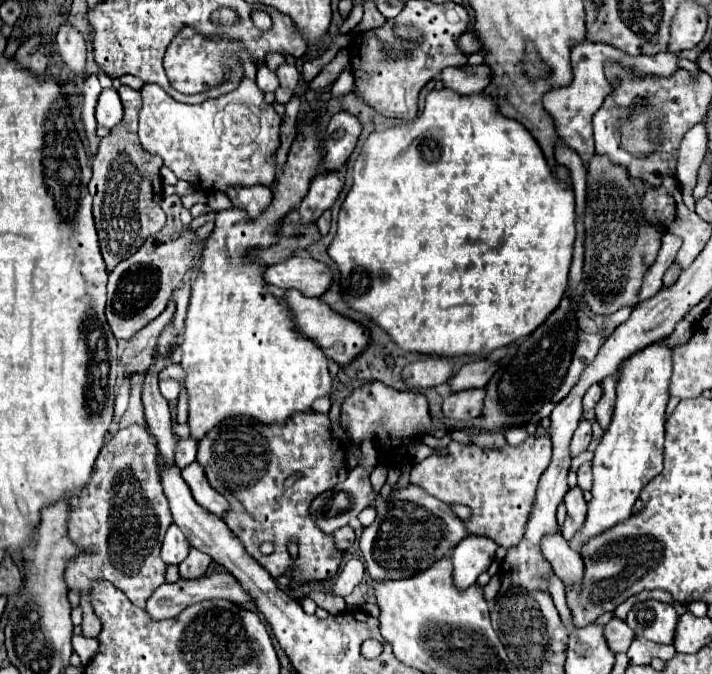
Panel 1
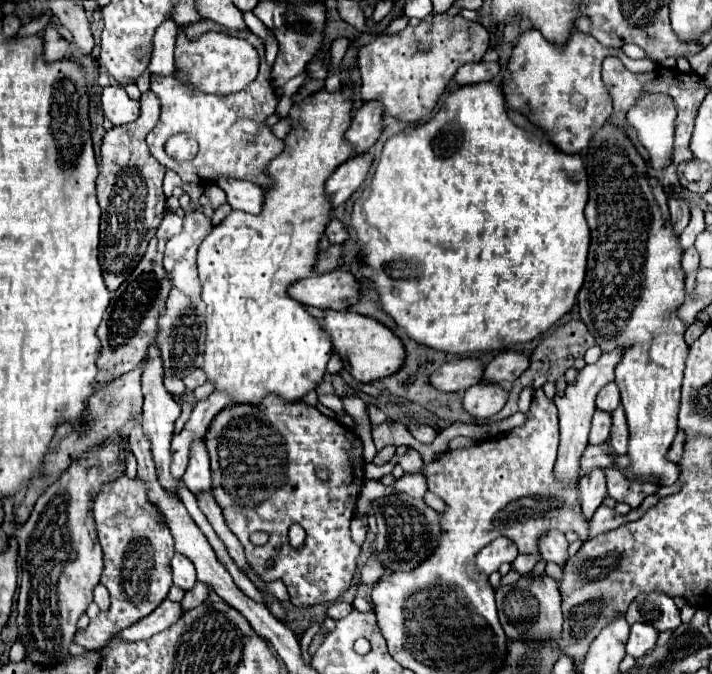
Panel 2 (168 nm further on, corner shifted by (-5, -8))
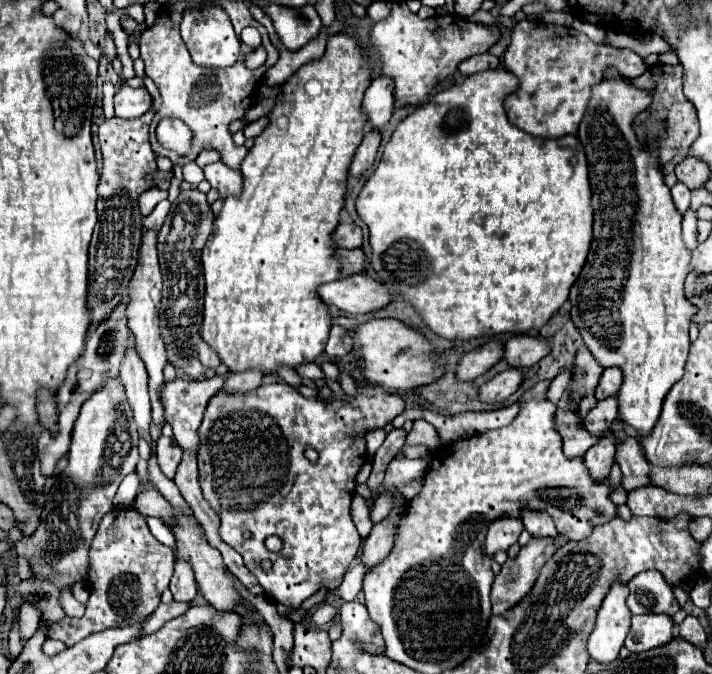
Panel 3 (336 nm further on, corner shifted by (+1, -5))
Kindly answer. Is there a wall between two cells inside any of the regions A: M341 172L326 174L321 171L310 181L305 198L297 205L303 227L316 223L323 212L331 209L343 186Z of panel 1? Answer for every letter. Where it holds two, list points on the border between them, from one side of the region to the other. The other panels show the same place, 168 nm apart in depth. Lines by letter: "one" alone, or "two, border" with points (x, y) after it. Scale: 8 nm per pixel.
A: one

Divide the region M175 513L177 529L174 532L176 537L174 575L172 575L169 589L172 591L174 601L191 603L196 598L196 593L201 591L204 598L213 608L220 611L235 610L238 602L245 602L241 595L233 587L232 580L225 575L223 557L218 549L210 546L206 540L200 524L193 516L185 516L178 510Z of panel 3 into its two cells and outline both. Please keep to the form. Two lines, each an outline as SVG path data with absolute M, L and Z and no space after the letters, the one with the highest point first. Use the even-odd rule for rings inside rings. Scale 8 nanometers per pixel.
M175 510L174 513L177 526L174 532L177 545L175 548L175 556L184 559L184 561L192 566L198 589L207 602L213 605L213 608L220 611L235 610L235 606L238 602L245 602L246 600L241 598L241 595L237 592L235 587L233 587L232 580L225 575L226 568L221 553L219 553L218 549L208 544L208 540L206 540L203 530L200 524L198 524L198 521L196 521L196 518L193 516L185 516L178 510Z
M175 557L173 572L169 589L172 591L174 601L191 603L199 591L192 566L184 559Z

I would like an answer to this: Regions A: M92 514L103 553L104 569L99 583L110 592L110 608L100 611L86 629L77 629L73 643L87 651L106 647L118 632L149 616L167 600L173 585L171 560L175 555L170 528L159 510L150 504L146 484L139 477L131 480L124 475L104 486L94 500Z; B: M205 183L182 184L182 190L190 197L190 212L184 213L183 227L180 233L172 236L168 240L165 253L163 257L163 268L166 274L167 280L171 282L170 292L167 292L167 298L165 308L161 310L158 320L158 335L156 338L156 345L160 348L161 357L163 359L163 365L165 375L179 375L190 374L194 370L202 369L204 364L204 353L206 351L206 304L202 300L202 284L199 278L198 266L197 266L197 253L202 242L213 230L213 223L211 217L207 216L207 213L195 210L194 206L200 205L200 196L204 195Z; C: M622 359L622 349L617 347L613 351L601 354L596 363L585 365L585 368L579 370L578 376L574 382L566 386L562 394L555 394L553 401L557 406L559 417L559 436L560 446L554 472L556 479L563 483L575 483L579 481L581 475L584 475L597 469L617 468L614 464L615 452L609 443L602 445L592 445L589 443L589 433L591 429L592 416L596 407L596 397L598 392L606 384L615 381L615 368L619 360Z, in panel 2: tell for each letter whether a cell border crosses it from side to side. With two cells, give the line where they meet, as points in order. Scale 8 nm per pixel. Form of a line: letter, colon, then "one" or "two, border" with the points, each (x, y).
A: one
B: one
C: two, border (589, 443), (579, 457), (579, 471), (581, 474)

